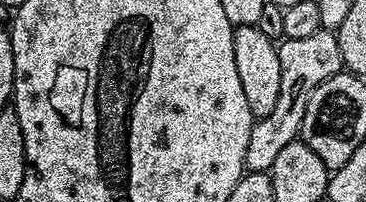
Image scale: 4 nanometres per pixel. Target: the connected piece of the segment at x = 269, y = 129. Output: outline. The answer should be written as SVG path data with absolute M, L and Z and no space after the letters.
M320 30L313 37L283 39L278 44L281 57L281 94L277 97L277 106L273 113L264 119L255 119L249 133L249 149L245 149L245 168L247 171L270 172L274 159L281 149L289 145L298 136L301 121L305 117L305 105L313 89L321 81L329 81L336 73L344 70L341 57L341 45L336 32Z

